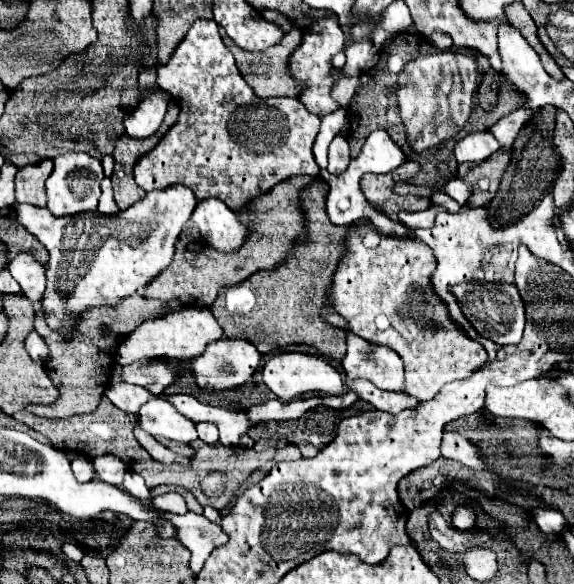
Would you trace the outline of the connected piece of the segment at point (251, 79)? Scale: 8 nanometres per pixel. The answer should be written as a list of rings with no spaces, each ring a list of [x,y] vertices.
[[[293,28],[291,30],[291,40],[289,36],[285,40],[281,40],[277,46],[271,46],[269,50],[263,50],[263,52],[249,52],[249,50],[241,50],[227,34],[225,30],[219,30],[221,32],[221,38],[225,42],[225,46],[231,50],[233,58],[235,58],[235,64],[241,72],[241,76],[245,78],[245,82],[253,88],[253,92],[259,96],[259,98],[273,98],[273,96],[295,96],[297,94],[297,86],[293,86],[293,78],[289,78],[289,68],[285,66],[289,54],[299,46],[301,42],[301,30]]]

